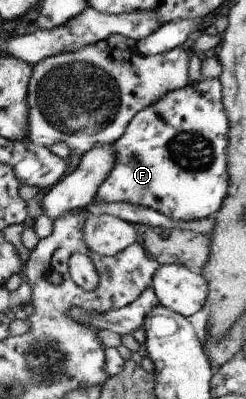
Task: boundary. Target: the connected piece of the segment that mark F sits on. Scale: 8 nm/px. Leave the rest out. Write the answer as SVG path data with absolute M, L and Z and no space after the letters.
M213 78L211 81L203 80L189 83L182 89L169 91L167 95L163 95L162 99L155 101L153 105L145 107L131 119L130 125L127 127L126 133L113 145L117 155L115 155L115 167L109 171L109 175L105 177L105 181L99 185L93 203L117 203L117 202L131 202L135 205L142 205L159 213L163 213L165 217L171 217L176 221L198 221L207 217L213 217L219 211L219 207L223 203L224 197L227 195L228 190L228 173L227 173L227 144L228 144L228 131L230 125L226 111L222 102L222 83Z

